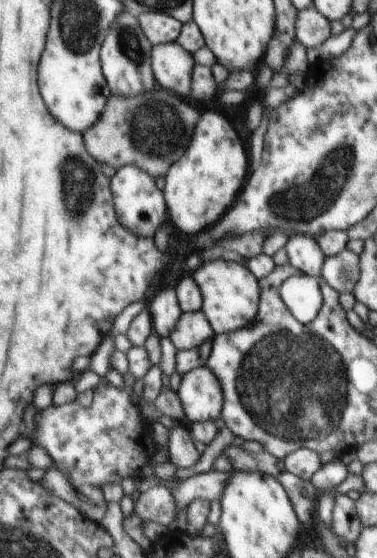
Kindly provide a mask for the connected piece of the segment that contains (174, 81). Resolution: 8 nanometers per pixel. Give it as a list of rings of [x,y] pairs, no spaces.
[[[175,40],[152,46],[152,70],[157,86],[173,91],[181,97],[191,93],[194,57]]]

